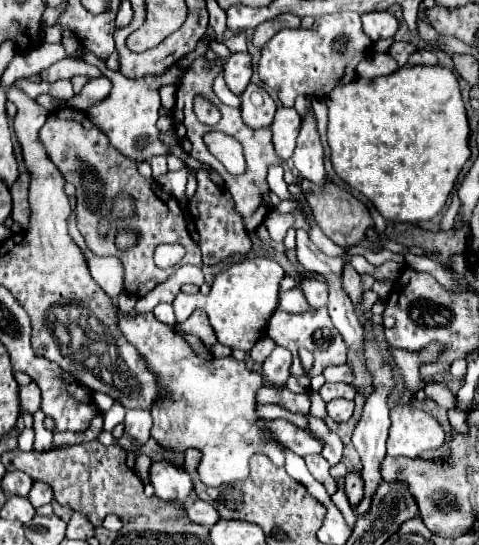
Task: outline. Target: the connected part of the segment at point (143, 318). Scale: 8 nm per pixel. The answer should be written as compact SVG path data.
M118 311L120 317L120 329L124 333L124 337L138 349L138 353L142 353L142 357L146 357L150 371L156 373L162 381L162 385L170 391L170 397L156 403L152 407L152 437L158 441L158 445L172 449L172 451L186 451L190 447L196 447L202 451L202 461L200 461L200 479L204 485L208 487L218 487L224 483L232 483L232 481L242 481L249 476L249 461L252 455L256 453L264 453L268 457L272 457L276 467L284 467L284 455L280 451L280 445L274 441L266 441L262 431L256 427L258 415L254 413L254 405L256 405L256 389L262 387L262 377L254 371L248 371L246 365L238 359L234 359L232 355L226 359L214 359L214 361L202 361L194 355L194 351L190 349L190 345L170 327L160 323L152 313L140 313L134 319L124 319L122 311Z

